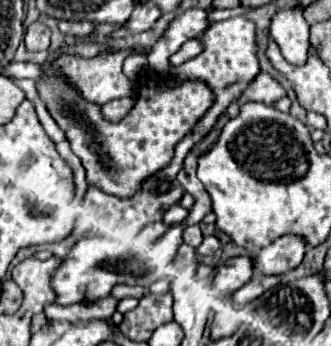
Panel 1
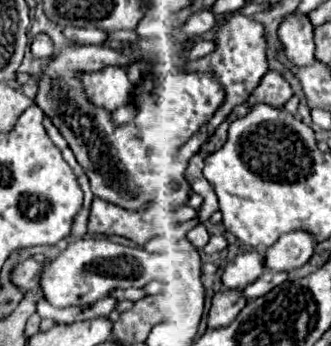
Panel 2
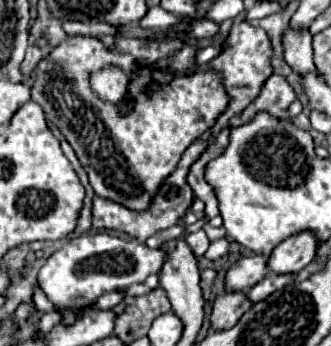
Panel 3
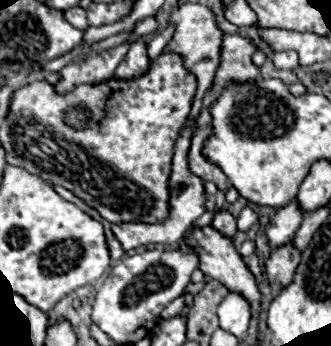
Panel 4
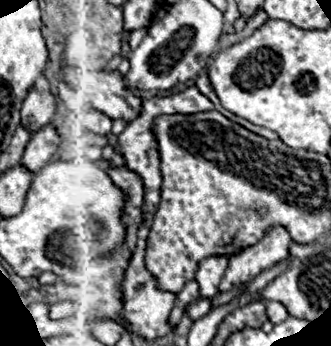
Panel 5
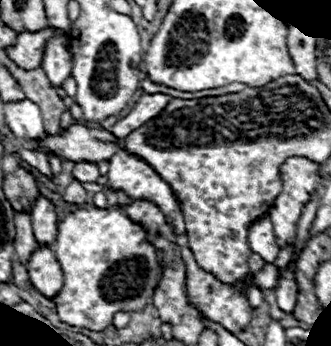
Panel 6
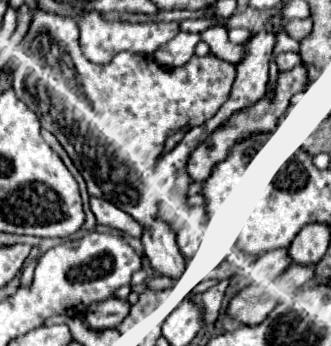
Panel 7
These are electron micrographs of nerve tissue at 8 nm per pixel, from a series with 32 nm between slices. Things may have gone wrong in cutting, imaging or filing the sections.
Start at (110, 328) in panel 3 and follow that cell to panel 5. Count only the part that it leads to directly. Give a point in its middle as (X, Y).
(139, 10)

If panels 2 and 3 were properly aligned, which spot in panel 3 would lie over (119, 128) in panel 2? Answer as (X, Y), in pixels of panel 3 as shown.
(119, 123)

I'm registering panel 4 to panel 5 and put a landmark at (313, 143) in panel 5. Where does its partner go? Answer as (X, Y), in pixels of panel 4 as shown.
(16, 177)

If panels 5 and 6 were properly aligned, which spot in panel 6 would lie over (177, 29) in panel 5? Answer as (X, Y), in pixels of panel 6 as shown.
(98, 52)

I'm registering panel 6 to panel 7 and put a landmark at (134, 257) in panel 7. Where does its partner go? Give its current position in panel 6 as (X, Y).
(97, 114)

